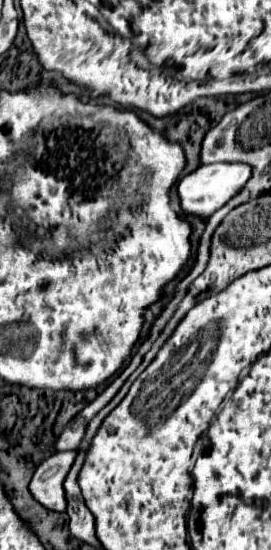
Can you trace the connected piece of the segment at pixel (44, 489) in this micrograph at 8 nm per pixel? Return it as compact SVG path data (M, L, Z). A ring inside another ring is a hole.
M76 450L56 452L36 468L30 482L30 492L48 510L56 510L56 512L66 510L64 480L68 476L70 466L74 464L76 454L78 454Z

